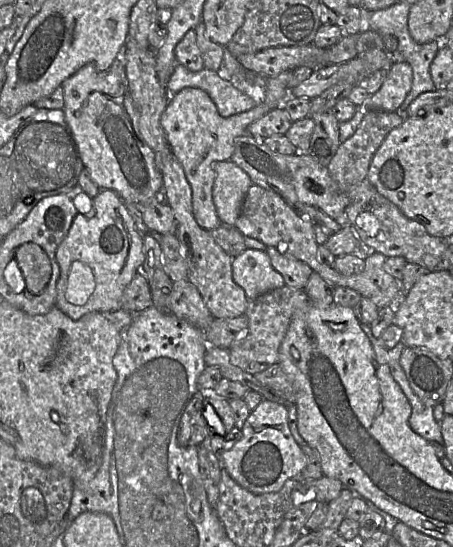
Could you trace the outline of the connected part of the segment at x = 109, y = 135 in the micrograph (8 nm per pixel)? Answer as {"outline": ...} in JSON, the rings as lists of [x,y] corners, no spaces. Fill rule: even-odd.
{"outline":[[[88,63],[81,67],[77,72],[71,75],[69,78],[63,81],[61,84],[64,93],[64,107],[63,112],[65,113],[66,122],[71,130],[73,139],[78,147],[80,157],[83,165],[88,169],[91,180],[98,186],[99,189],[111,190],[116,193],[123,202],[133,203],[135,205],[142,205],[149,202],[151,199],[155,199],[163,194],[163,179],[161,173],[155,166],[155,154],[153,150],[143,141],[139,127],[139,112],[136,109],[133,100],[128,91],[127,85],[122,83],[117,75],[111,72],[103,71],[100,72],[96,69],[93,63]]]}

